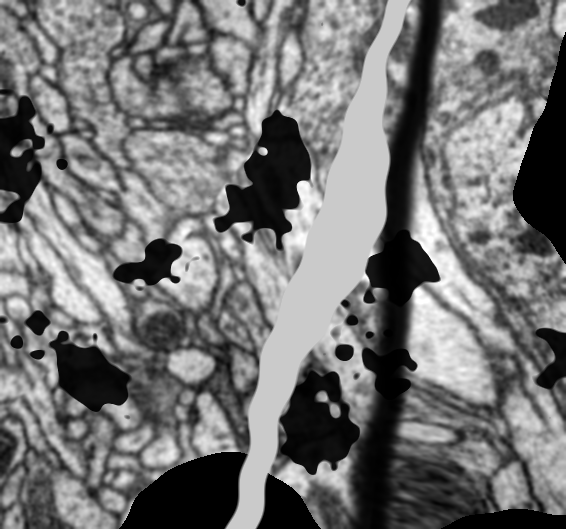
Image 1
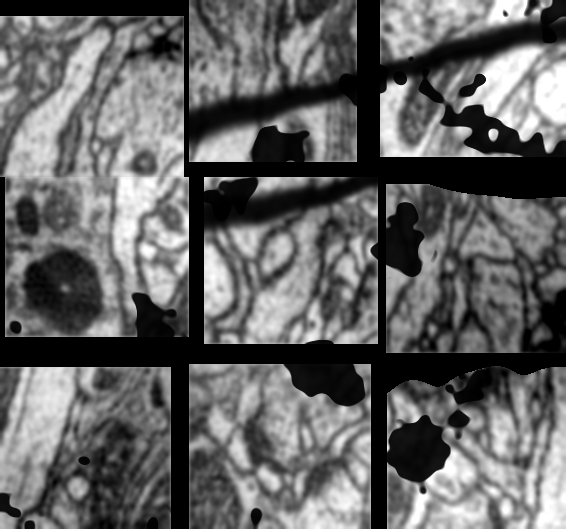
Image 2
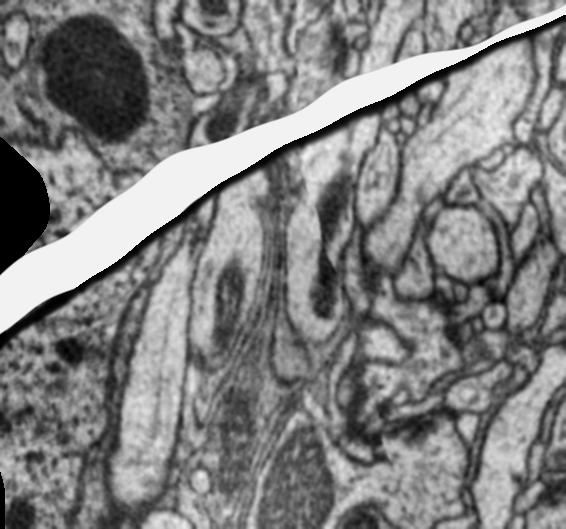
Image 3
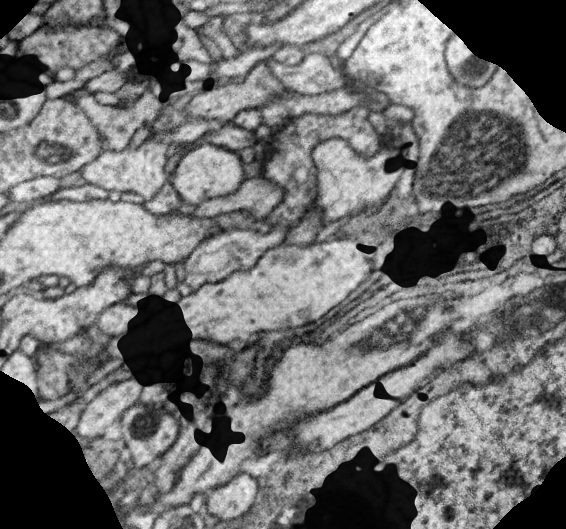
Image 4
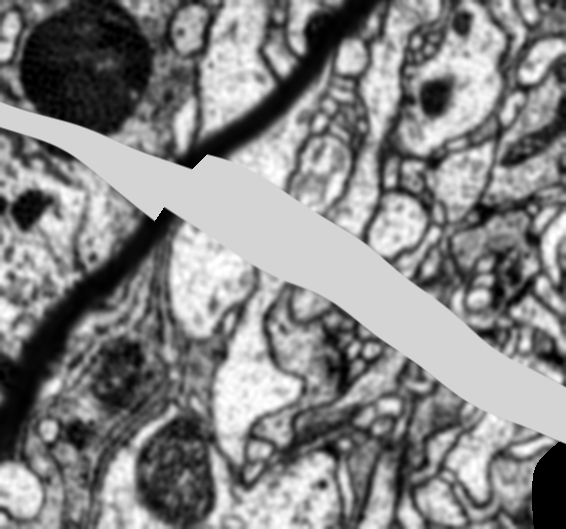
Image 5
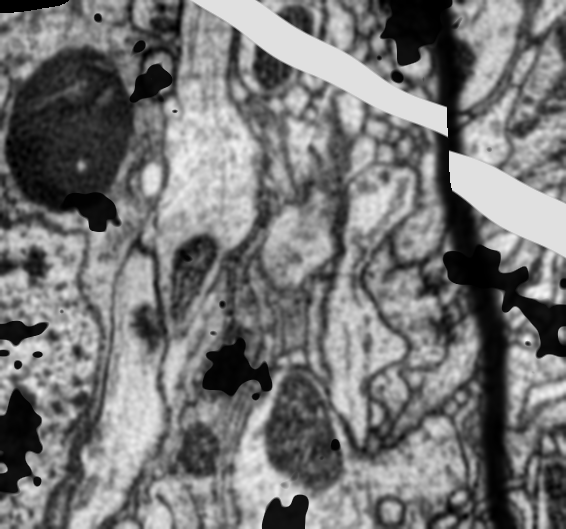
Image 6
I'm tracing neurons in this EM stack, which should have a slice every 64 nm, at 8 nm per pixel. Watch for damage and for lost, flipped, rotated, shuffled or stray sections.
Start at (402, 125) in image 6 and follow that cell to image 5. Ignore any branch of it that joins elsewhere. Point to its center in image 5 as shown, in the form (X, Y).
(340, 96)

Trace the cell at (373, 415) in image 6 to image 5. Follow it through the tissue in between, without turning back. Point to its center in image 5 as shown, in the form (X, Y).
(258, 450)

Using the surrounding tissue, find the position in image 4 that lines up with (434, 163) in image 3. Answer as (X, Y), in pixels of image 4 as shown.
(173, 231)

